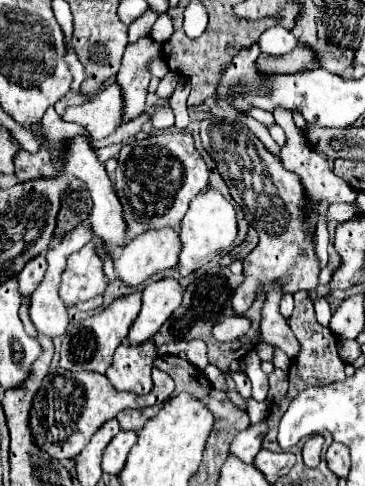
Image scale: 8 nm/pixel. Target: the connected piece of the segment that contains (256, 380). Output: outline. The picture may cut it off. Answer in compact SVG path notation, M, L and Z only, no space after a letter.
M253 349L244 358L246 362L246 375L252 384L252 397L256 401L264 401L269 390L268 376L261 369L261 359Z

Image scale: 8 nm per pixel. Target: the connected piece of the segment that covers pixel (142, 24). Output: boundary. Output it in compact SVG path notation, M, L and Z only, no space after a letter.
M151 8L143 16L139 16L137 20L133 20L131 26L129 26L129 42L137 40L141 34L147 34L147 30L153 26L155 20L157 20L157 12L151 10Z

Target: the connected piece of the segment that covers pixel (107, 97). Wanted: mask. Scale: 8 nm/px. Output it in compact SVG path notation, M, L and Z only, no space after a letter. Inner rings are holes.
M111 84L93 100L89 100L81 106L67 108L63 118L67 122L81 124L93 140L103 140L121 126L123 104L125 104L125 100L123 100L121 86Z

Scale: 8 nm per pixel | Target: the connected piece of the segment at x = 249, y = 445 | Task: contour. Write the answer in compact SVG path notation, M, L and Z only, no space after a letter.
M267 420L263 422L257 422L257 424L251 424L247 430L239 432L235 438L233 438L233 444L231 444L231 454L235 454L237 458L241 458L243 462L253 462L257 452L261 450L261 442L263 442L263 436L267 434Z

